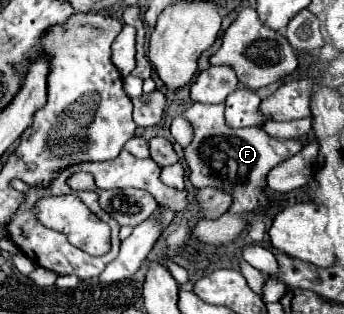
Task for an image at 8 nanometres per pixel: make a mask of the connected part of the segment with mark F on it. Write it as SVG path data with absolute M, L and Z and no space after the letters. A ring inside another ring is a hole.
M193 103L187 111L183 111L185 119L191 123L193 127L193 139L189 143L189 147L185 147L185 161L189 165L189 181L195 189L203 189L203 187L215 187L215 189L221 189L229 195L233 195L233 203L229 207L227 213L223 213L223 217L215 219L215 221L199 221L191 235L193 239L201 241L201 243L209 243L213 247L223 247L223 245L229 245L233 241L237 241L237 237L243 233L245 229L245 213L251 213L255 211L257 207L267 207L269 205L269 197L265 193L267 189L267 173L279 165L281 161L293 157L295 153L299 153L303 149L303 145L297 141L297 139L273 139L269 137L261 127L245 127L245 129L231 129L225 119L223 119L223 105L201 105L201 103ZM213 161L219 161L223 163L221 169L213 169Z

